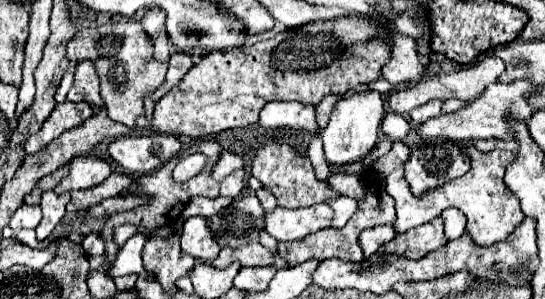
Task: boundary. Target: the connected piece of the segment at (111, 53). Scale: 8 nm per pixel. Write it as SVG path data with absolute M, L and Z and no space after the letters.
M133 20L117 24L117 32L113 32L111 38L107 36L97 40L93 36L83 36L69 42L67 54L73 64L79 64L81 60L97 62L95 68L101 80L101 98L105 102L105 110L109 118L123 122L127 128L135 128L137 120L145 116L143 98L151 96L165 82L167 64L153 60L153 44L141 24Z

